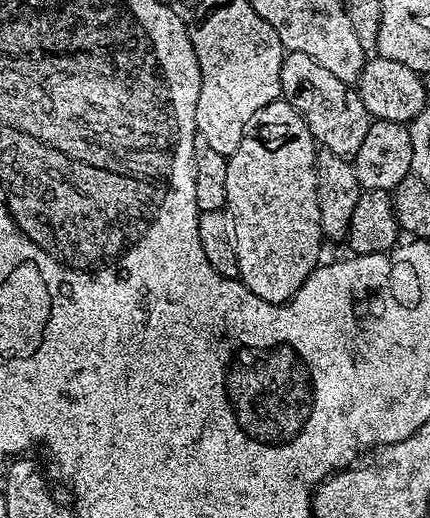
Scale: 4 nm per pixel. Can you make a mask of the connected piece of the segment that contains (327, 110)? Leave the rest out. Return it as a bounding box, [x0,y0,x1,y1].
[280,52,371,159]

